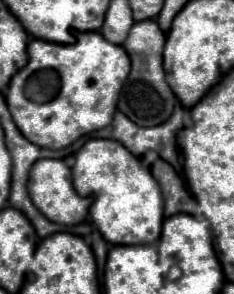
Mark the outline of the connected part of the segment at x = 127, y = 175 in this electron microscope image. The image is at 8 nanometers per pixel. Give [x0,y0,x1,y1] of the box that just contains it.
[72,138,164,244]

